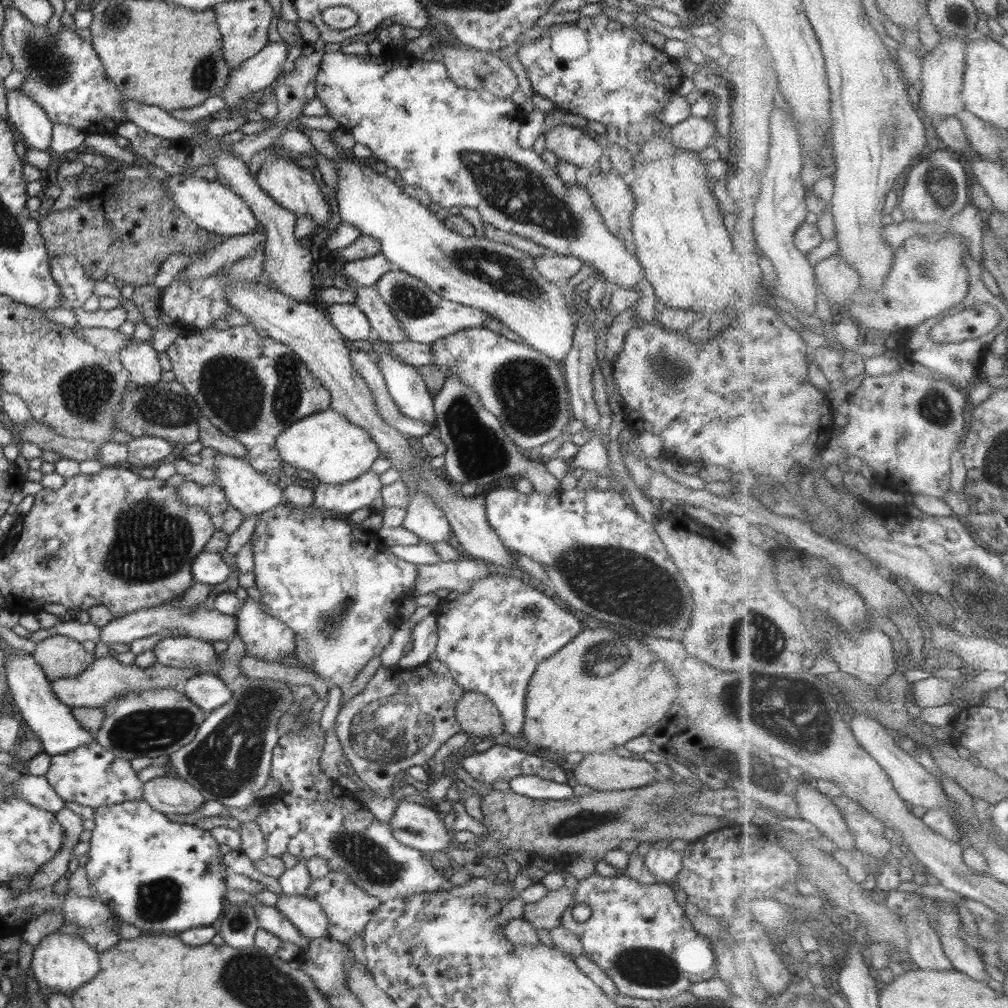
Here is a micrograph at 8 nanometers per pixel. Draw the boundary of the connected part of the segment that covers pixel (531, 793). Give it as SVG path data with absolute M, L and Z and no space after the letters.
M519 776L509 780L511 791L534 800L564 800L574 795L568 784L544 780L539 776Z

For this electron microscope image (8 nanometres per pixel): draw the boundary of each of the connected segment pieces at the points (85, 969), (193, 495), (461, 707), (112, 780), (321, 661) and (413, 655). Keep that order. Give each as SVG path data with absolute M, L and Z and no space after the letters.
M56 931L42 938L34 947L29 968L44 991L53 996L64 994L69 1000L77 988L98 974L99 952L78 935Z
M185 481L177 487L181 501L187 505L203 508L203 511L206 511L213 519L221 517L230 506L223 488L217 482L200 486L197 482Z
M466 691L457 700L455 714L461 731L469 735L494 739L503 733L502 716L486 695Z
M95 738L88 744L72 749L70 752L51 756L50 766L45 772L45 777L62 800L78 802L82 806L90 806L93 809L102 805L110 806L142 799L144 782L140 782L130 761L118 757L111 750L96 742Z
M288 501L281 505L275 506L262 514L259 514L259 519L256 523L256 528L253 530L251 537L254 574L256 575L256 588L262 594L261 601L263 606L270 608L270 616L278 619L288 626L288 629L294 631L296 636L296 652L294 657L302 663L303 668L311 670L320 675L320 678L327 682L329 688L349 687L357 678L358 673L374 658L382 653L382 650L391 642L393 634L398 630L396 620L392 620L398 614L398 608L402 606L402 598L410 596L410 590L418 579L417 565L411 562L398 558L391 552L389 547L385 546L378 537L371 536L371 532L361 532L352 528L348 521L343 520L336 512L324 510L312 504L310 506L296 506Z
M433 614L420 620L418 624L412 626L410 631L412 635L412 650L402 656L402 659L396 664L401 669L409 669L426 663L430 656L435 653L438 643L438 624L436 616Z

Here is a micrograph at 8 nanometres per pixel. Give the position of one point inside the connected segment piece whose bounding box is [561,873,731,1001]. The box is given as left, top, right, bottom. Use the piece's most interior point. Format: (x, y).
(639, 935)

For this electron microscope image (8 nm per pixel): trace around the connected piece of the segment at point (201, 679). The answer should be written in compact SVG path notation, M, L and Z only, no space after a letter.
M200 673L191 676L187 680L183 693L207 714L218 710L232 698L231 686L226 685L214 673Z

